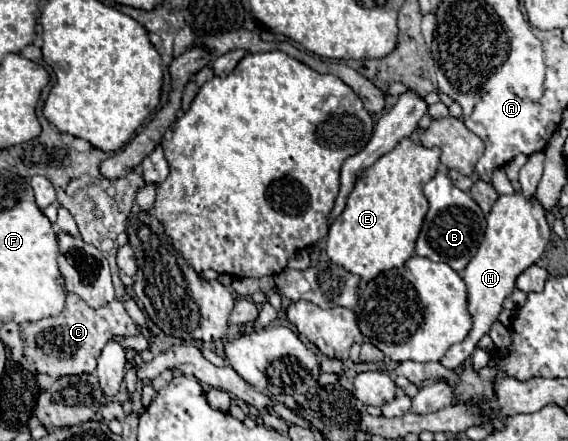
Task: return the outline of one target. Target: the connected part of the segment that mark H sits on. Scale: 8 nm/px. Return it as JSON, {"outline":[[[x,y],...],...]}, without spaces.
{"outline":[[[522,194],[500,196],[492,206],[492,212],[488,214],[486,222],[488,226],[480,248],[476,250],[468,266],[460,272],[468,290],[468,312],[472,316],[472,330],[460,344],[454,344],[440,360],[440,364],[450,370],[462,366],[472,356],[480,338],[490,332],[492,324],[502,312],[504,300],[516,288],[518,274],[522,274],[542,256],[544,246],[548,244],[550,238],[550,226],[546,222],[544,208],[538,202],[526,202]]]}

